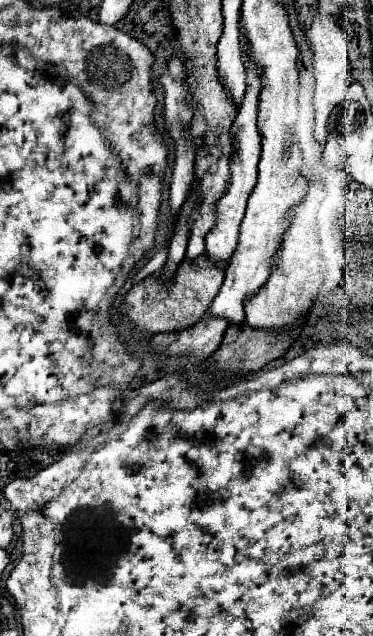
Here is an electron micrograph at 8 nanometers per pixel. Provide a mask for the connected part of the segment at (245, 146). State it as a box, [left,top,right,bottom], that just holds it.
[205,32,261,266]

